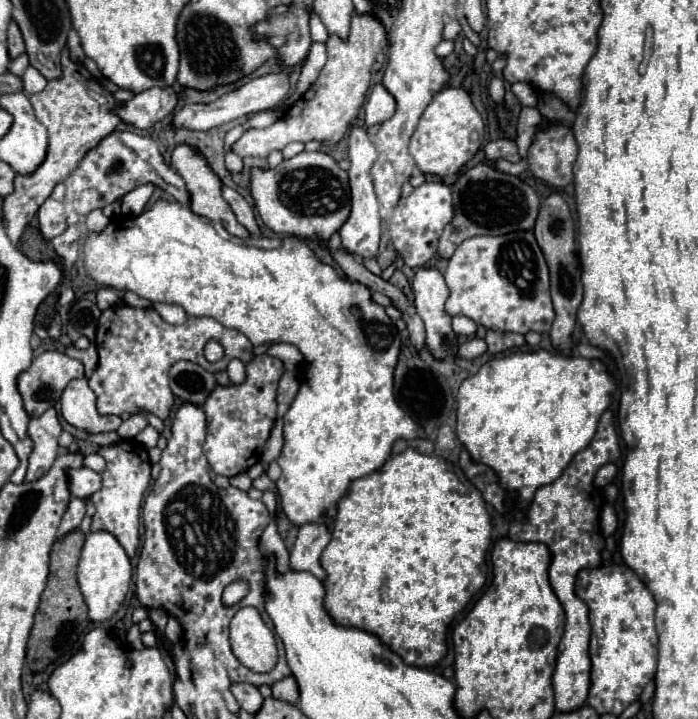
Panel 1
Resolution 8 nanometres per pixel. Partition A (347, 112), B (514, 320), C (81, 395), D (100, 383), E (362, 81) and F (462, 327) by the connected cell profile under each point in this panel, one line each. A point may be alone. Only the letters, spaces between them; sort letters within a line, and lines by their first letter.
A E
B
C
D
F

